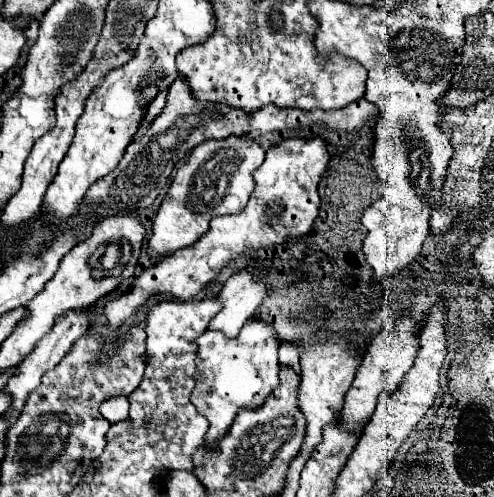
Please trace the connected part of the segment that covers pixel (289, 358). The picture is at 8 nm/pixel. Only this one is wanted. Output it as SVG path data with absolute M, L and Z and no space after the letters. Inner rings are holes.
M284 341L280 347L280 363L296 369L300 373L300 361L298 361L298 341Z

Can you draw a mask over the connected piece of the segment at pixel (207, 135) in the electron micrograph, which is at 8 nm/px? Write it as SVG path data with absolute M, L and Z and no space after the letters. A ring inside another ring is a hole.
M178 77L166 95L166 105L162 113L152 121L148 131L136 143L128 145L118 167L108 175L100 177L88 189L84 199L88 207L102 205L112 213L134 213L138 209L146 209L146 203L154 203L154 199L160 195L162 187L166 185L174 169L174 163L182 161L190 149L194 149L200 141L206 139L224 139L232 133L250 133L254 129L258 129L260 133L270 133L270 131L312 125L312 123L324 123L330 129L354 131L360 129L364 123L376 123L376 121L378 121L378 109L366 99L358 99L348 107L336 111L320 111L320 109L302 111L302 109L280 109L276 105L268 105L256 111L252 117L248 117L244 111L232 109L228 105L192 99L192 95L188 93L188 85L184 85L184 79Z

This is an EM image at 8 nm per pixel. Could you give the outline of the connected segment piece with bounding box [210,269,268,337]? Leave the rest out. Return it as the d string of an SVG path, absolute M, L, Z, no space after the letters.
M250 269L234 273L224 283L224 289L220 293L222 311L210 321L210 329L218 329L222 333L228 333L228 337L234 337L240 333L242 325L250 321L266 295L268 285L264 281L264 275L256 277Z

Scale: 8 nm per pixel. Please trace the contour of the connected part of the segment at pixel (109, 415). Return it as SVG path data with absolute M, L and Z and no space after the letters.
M126 395L122 397L110 397L100 405L100 413L104 415L104 419L108 419L110 423L120 423L128 419L128 411L130 411L130 401Z

